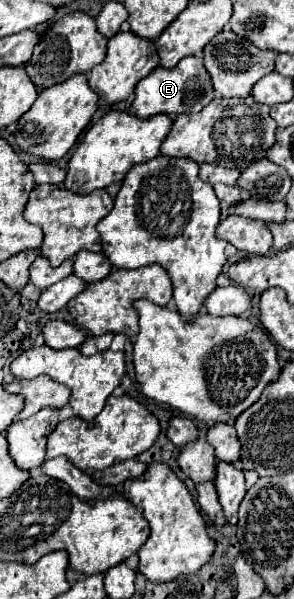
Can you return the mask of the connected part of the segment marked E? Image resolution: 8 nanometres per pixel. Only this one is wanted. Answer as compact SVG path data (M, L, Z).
M187 56L175 68L157 66L151 74L147 74L143 80L139 80L139 84L135 86L133 110L139 118L149 118L159 112L195 114L203 106L207 106L211 100L213 100L213 86L211 86L211 78L203 66L203 60L199 56Z

